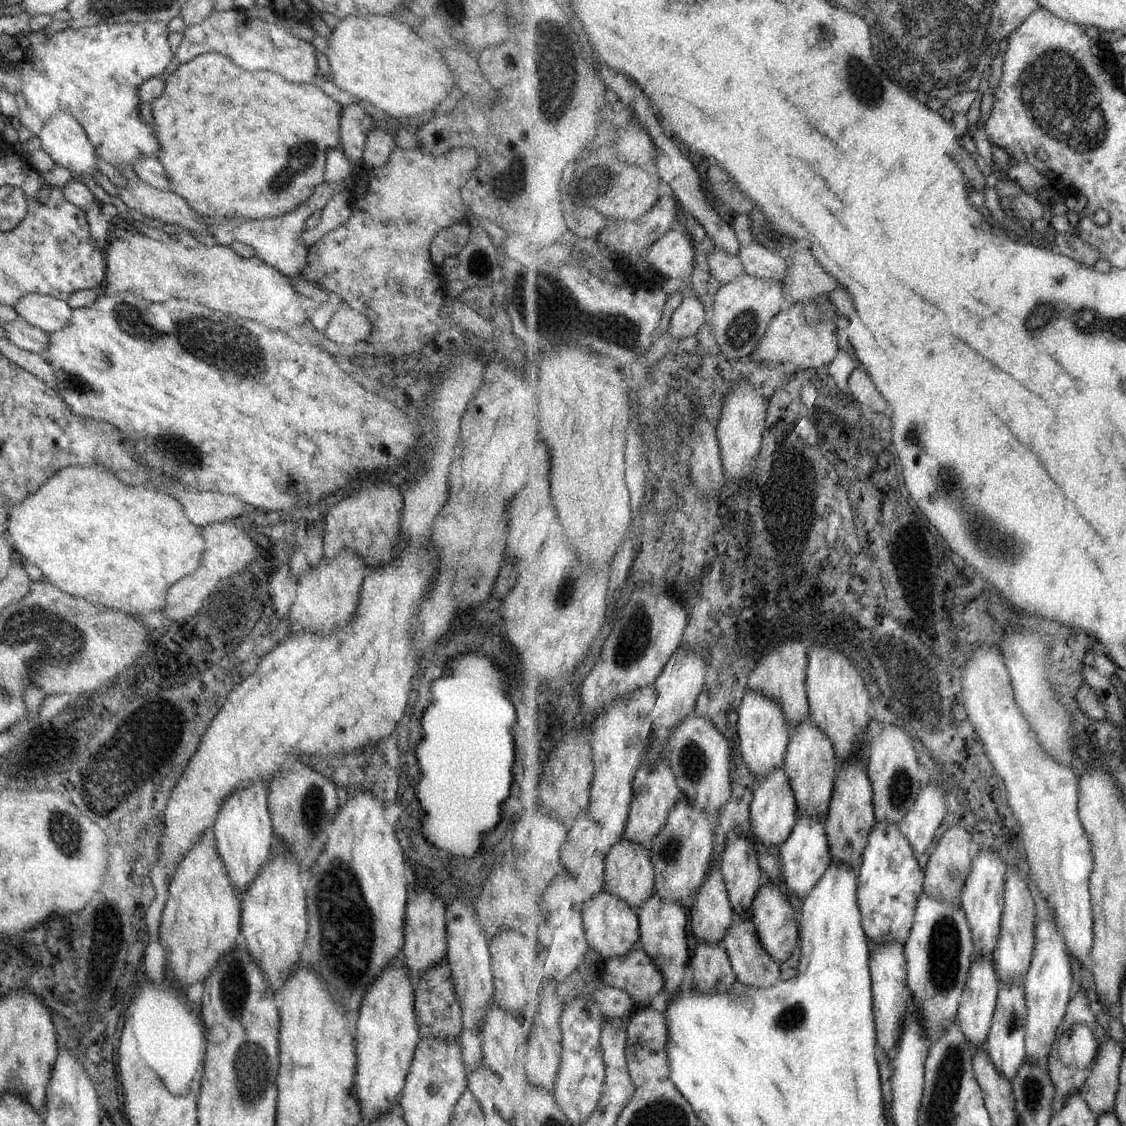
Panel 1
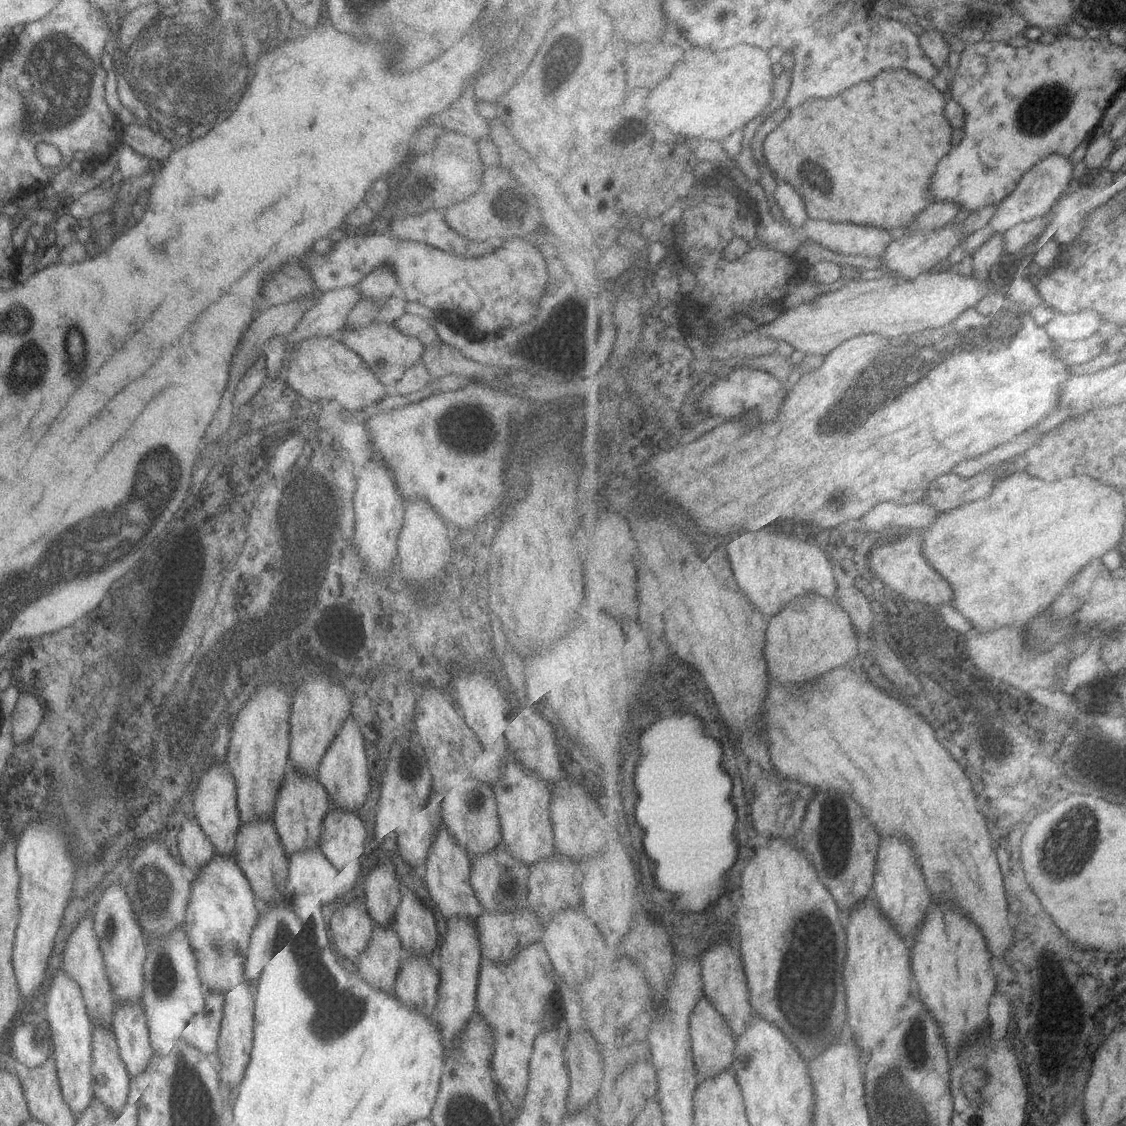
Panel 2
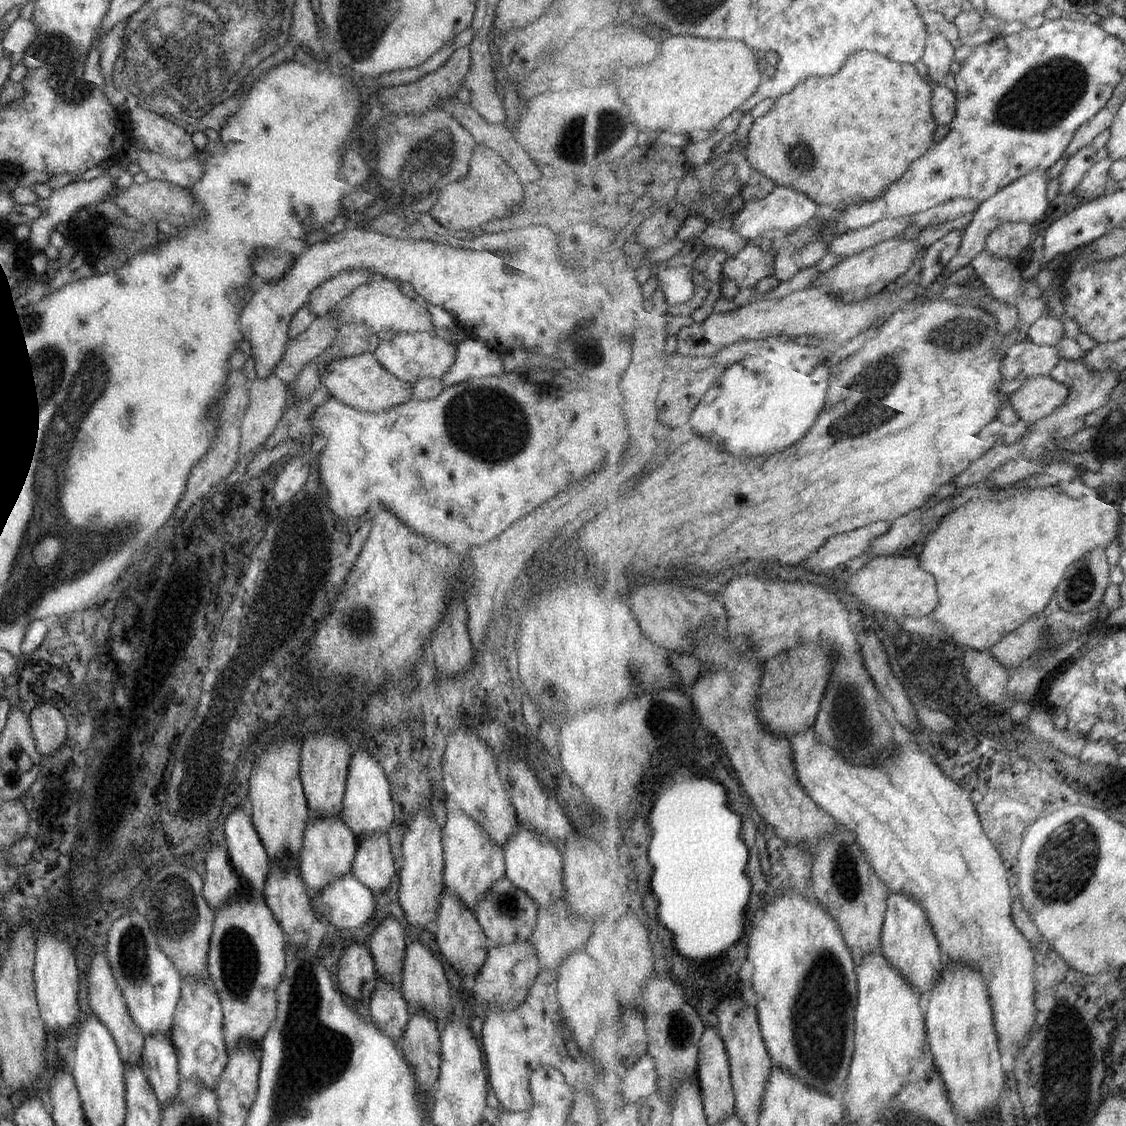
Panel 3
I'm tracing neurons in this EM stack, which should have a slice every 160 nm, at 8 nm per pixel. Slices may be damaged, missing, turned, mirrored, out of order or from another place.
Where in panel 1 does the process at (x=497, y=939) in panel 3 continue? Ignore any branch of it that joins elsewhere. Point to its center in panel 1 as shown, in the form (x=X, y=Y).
(x=629, y=870)

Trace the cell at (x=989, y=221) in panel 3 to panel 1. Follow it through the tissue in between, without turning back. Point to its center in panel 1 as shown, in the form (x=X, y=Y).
(x=62, y=140)

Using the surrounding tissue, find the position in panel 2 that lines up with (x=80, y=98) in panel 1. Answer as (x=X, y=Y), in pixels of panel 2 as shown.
(x=1041, y=119)

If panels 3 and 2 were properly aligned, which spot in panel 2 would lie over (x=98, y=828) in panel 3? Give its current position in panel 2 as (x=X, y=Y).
(x=77, y=833)

